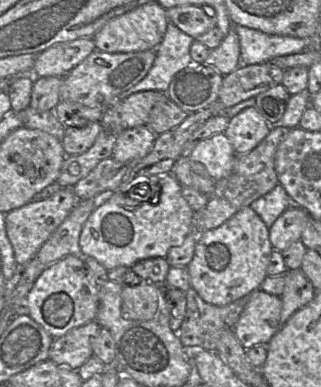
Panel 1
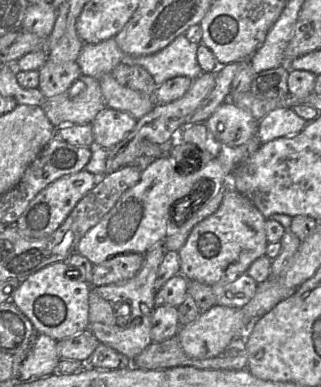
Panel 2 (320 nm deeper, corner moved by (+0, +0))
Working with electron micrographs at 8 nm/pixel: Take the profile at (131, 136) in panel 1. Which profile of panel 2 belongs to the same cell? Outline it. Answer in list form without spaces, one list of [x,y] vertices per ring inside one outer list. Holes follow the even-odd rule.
[[[105,107],[91,122],[94,143],[109,150],[118,144],[136,125],[129,113]]]

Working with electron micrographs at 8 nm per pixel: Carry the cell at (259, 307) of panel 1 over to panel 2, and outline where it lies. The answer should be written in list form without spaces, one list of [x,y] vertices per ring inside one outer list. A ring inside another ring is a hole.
[[[215,305],[200,315],[191,323],[183,325],[177,332],[177,337],[183,351],[194,359],[207,359],[223,354],[229,344],[242,335],[246,335],[245,318],[241,308]]]

